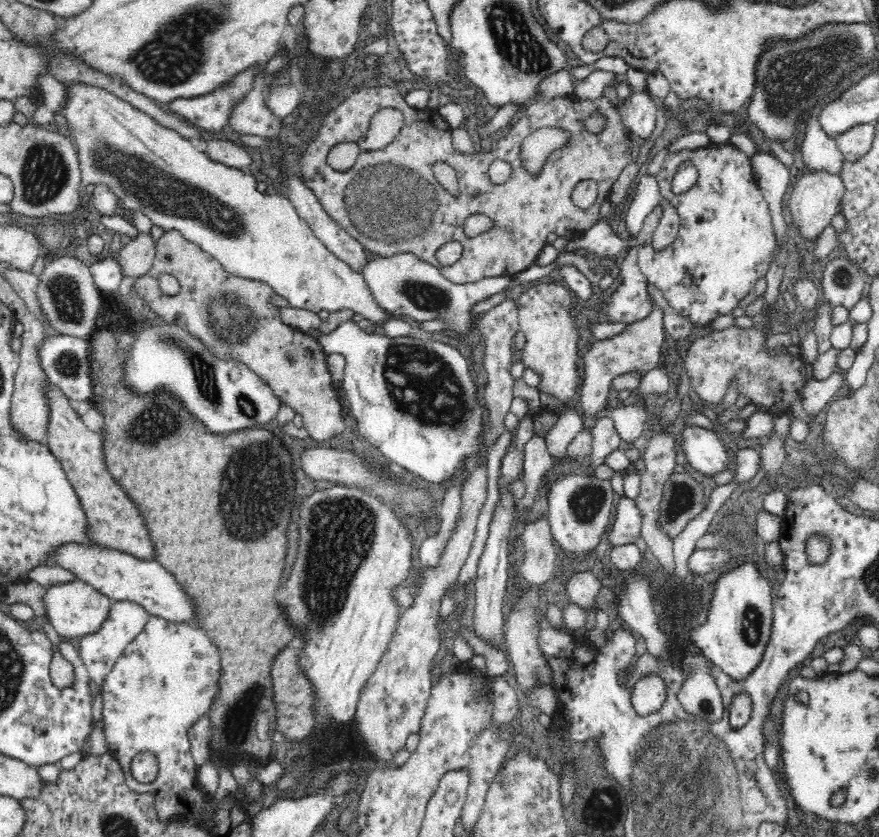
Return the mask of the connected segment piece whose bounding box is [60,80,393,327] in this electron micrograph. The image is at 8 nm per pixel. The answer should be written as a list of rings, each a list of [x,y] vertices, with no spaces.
[[[76,80],[60,81],[60,86],[64,87],[60,114],[68,122],[71,139],[76,140],[82,186],[104,184],[119,199],[122,208],[143,212],[164,231],[180,232],[185,240],[215,256],[233,275],[268,283],[278,296],[285,298],[289,307],[316,313],[350,309],[381,327],[393,318],[375,299],[364,275],[352,270],[313,236],[289,199],[279,193],[260,194],[254,175],[214,161],[206,152],[198,152],[194,142],[188,142],[176,130],[162,126],[106,88]]]

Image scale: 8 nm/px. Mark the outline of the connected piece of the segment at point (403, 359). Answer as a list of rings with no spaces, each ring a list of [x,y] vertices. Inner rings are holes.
[[[346,320],[342,322],[336,330],[330,332],[328,335],[321,335],[319,343],[323,346],[325,353],[340,354],[344,357],[344,378],[342,385],[345,388],[345,393],[349,399],[350,411],[357,422],[358,430],[369,448],[387,462],[396,463],[401,472],[413,472],[418,477],[421,477],[425,482],[432,482],[435,484],[448,481],[448,478],[454,474],[454,470],[462,463],[466,463],[469,459],[476,457],[481,448],[479,436],[482,433],[482,424],[484,419],[483,404],[480,403],[476,397],[477,388],[473,381],[473,377],[468,367],[468,361],[464,359],[461,350],[454,348],[451,345],[440,343],[440,341],[421,340],[405,336],[395,338],[379,335],[378,333],[366,332],[356,321]]]

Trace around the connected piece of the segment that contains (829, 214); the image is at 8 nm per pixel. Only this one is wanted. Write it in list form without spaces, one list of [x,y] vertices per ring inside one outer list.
[[[824,172],[806,173],[794,184],[785,202],[786,208],[792,213],[791,219],[796,224],[796,229],[808,243],[818,242],[820,234],[828,228],[832,218],[840,209],[845,187],[840,176],[825,174]]]

